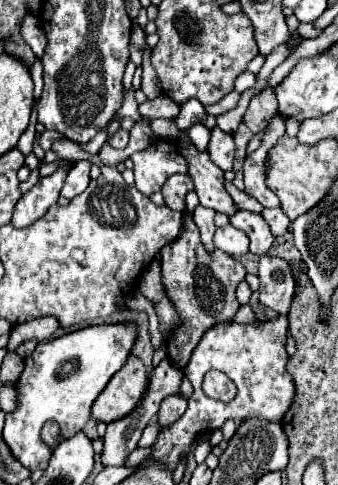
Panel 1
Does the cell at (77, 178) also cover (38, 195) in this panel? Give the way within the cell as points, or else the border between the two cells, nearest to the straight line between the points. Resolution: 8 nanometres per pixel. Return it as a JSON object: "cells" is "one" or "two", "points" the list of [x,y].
{"cells":"two","points":[[60,195],[61,188],[65,183],[65,178],[67,177],[70,167]]}

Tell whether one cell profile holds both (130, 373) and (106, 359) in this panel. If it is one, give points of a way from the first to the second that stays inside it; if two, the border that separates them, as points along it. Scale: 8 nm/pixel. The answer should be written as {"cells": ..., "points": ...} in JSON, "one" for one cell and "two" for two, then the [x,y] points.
{"cells":"two","points":[[92,414],[93,402],[107,387],[111,378],[125,365],[127,358],[132,353]]}

